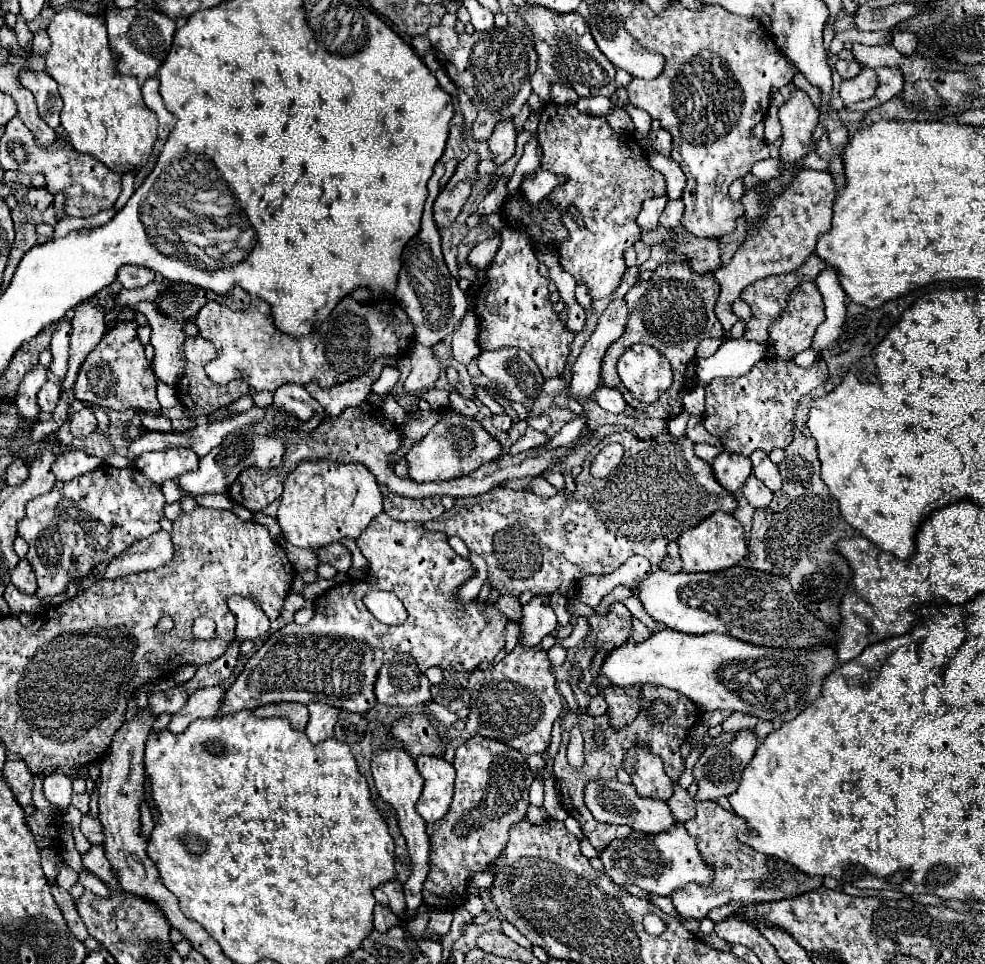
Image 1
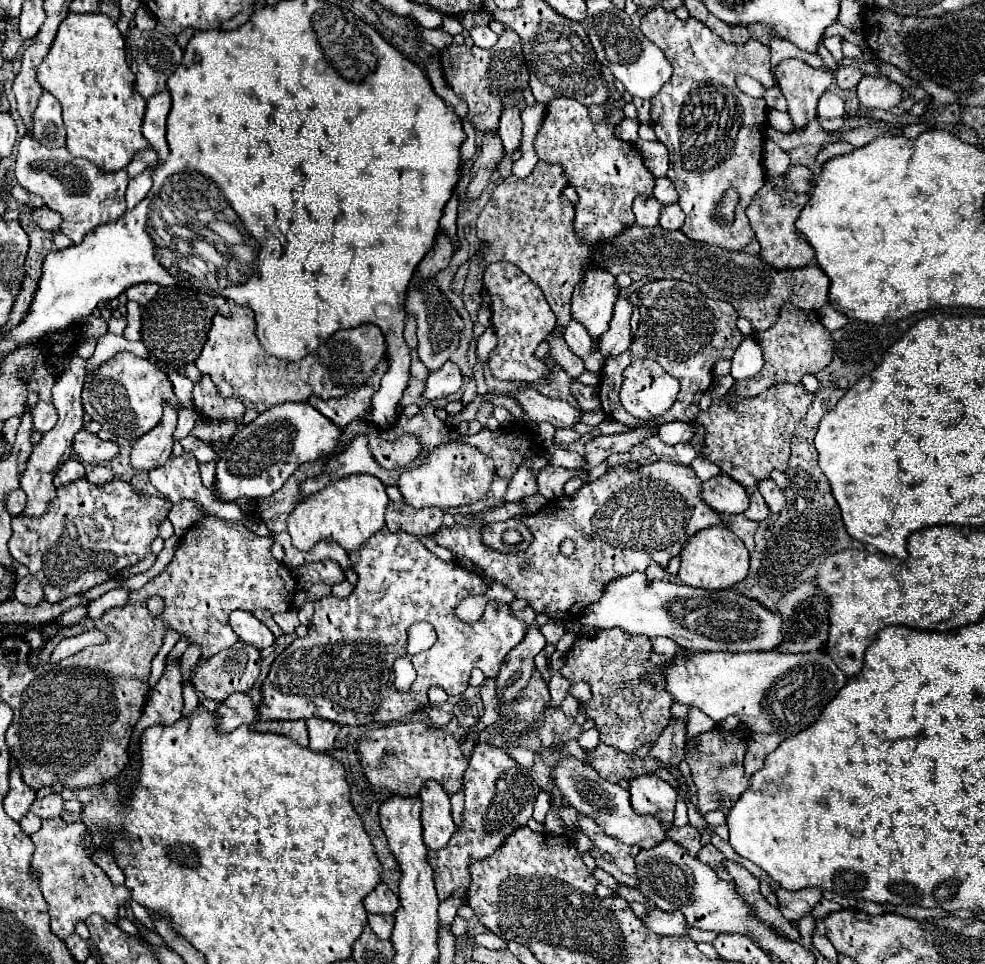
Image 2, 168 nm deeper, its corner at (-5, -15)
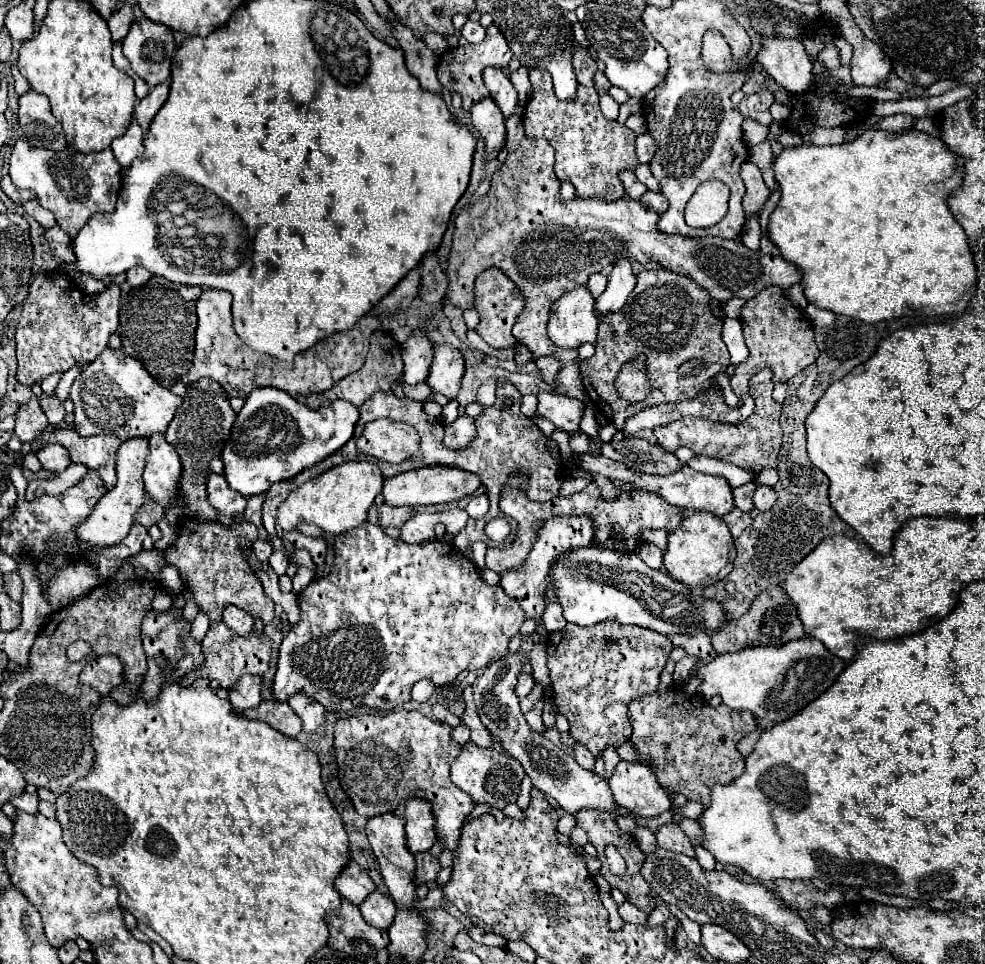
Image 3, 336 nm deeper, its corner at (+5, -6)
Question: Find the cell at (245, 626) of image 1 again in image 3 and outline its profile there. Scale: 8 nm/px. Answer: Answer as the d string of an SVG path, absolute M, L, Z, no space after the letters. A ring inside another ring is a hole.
M228 605L222 611L222 621L238 635L248 635L254 629L254 619L250 613L246 613L244 609L236 607L236 605Z

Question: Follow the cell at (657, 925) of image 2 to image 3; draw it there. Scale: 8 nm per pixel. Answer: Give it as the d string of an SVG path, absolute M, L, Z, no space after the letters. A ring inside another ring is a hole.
M624 901L622 905L618 905L618 915L622 917L622 921L626 921L626 923L636 923L636 925L646 923L646 919L648 919L648 915L646 915L644 911L636 909L636 907L634 907L632 903L628 903L628 901Z

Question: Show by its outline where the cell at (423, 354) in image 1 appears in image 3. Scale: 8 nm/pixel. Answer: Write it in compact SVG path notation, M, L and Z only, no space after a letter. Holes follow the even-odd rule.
M434 345L434 359L428 375L428 385L432 391L454 399L464 375L464 357L452 345Z

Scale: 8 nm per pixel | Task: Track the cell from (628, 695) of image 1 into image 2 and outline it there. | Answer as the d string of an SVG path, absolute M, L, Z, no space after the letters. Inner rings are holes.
M622 628L598 630L594 638L578 638L574 642L572 650L568 652L566 664L562 668L562 674L570 682L584 680L590 684L592 700L586 704L588 718L596 720L596 728L600 730L600 742L614 746L622 752L632 752L646 742L654 742L660 736L660 732L666 728L666 724L670 722L670 706L672 706L674 698L668 692L664 692L664 682L662 682L660 672L648 662L650 652L652 652L652 642L646 636L632 636L632 634L624 632ZM586 652L594 660L586 660ZM644 676L650 676L648 684L640 684L640 680Z

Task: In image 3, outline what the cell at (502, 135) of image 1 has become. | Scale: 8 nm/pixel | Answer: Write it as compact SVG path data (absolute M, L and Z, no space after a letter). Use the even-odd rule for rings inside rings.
M486 67L484 69L484 83L490 89L492 99L502 109L504 117L510 117L514 107L516 107L518 95L516 95L516 89L510 83L508 73L504 73L504 69L498 69L498 67Z

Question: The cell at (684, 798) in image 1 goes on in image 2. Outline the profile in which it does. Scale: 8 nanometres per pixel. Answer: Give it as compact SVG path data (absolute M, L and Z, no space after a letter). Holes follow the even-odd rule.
M686 824L686 826L682 826L682 828L672 826L666 834L668 834L668 838L672 838L674 842L682 844L682 846L688 850L690 856L696 856L698 850L702 848L702 844L700 844L700 832L698 832L694 826L690 826L690 824Z

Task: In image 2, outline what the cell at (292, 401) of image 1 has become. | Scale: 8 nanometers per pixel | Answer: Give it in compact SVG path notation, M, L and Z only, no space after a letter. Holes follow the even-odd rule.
M286 402L262 412L254 422L238 430L220 454L214 480L216 500L234 502L238 498L272 496L300 464L338 450L340 434L342 430L308 402Z

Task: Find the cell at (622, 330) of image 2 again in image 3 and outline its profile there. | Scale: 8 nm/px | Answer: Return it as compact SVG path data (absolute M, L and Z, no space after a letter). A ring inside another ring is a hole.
M628 259L616 261L614 269L608 275L608 287L596 299L598 313L610 313L610 311L622 309L622 305L626 303L628 295L632 293L634 285L636 285L636 277L632 273L630 261Z

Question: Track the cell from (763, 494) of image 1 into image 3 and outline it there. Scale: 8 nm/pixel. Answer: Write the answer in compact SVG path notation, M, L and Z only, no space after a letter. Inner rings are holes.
M746 483L746 485L742 485L742 487L736 487L736 489L732 491L732 495L734 495L734 505L736 505L740 511L750 513L750 511L754 509L754 503L752 503L754 491L756 491L756 483Z

